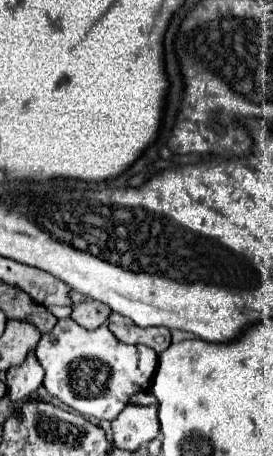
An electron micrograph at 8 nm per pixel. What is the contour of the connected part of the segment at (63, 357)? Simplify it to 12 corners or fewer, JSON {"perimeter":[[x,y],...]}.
{"perimeter":[[72,318],[44,334],[42,386],[112,420],[148,390],[158,356]]}

